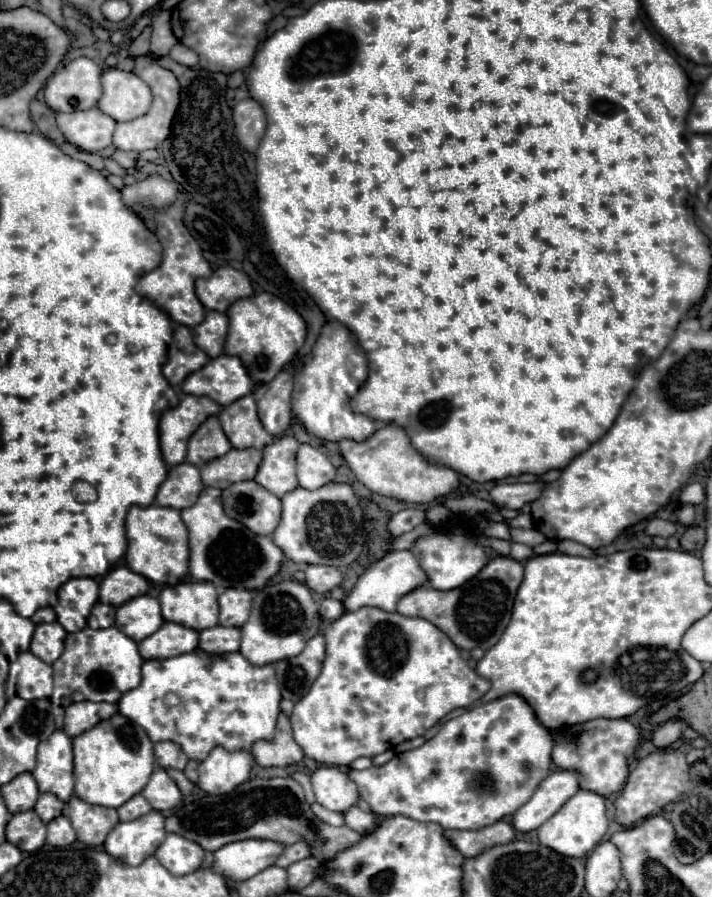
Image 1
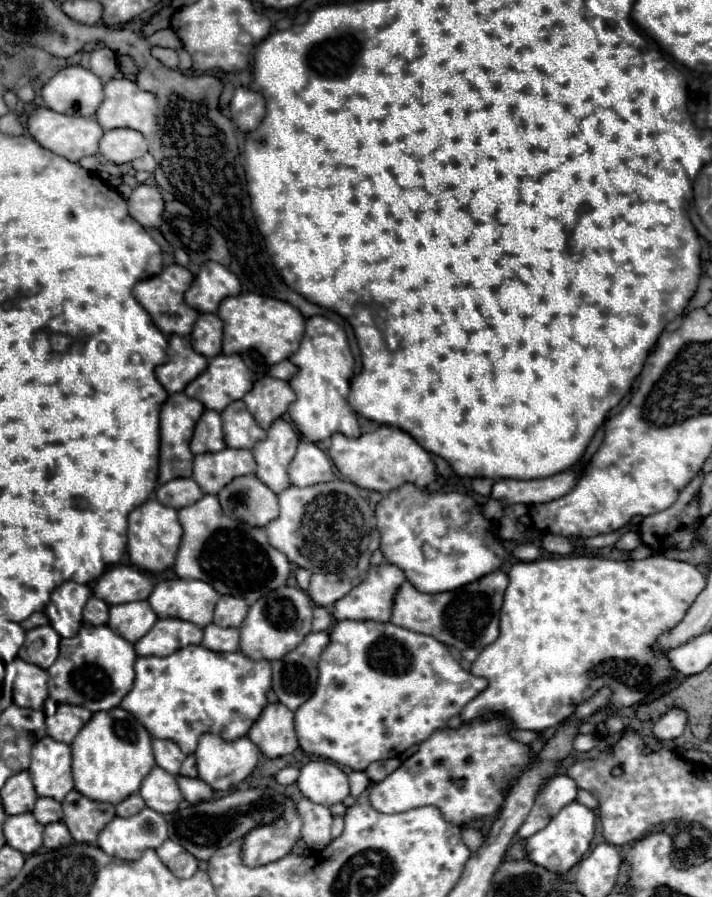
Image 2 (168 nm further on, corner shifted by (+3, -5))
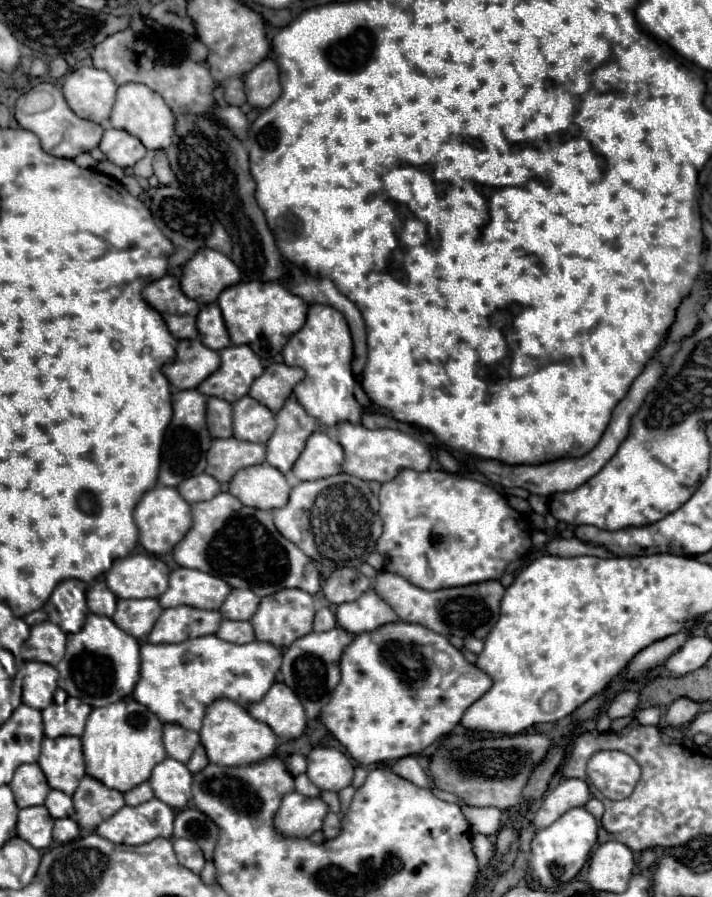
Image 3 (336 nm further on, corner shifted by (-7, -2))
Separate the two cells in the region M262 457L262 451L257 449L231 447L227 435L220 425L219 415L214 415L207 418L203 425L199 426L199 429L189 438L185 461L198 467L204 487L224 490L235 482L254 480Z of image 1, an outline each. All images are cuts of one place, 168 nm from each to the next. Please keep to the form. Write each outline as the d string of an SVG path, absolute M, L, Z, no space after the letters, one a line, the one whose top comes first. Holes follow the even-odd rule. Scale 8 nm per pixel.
M214 415L207 418L189 438L185 461L200 467L210 460L224 456L231 448L220 425L219 415Z
M232 447L227 454L210 460L198 467L198 470L204 487L224 490L235 482L254 480L262 457L262 451L257 449Z

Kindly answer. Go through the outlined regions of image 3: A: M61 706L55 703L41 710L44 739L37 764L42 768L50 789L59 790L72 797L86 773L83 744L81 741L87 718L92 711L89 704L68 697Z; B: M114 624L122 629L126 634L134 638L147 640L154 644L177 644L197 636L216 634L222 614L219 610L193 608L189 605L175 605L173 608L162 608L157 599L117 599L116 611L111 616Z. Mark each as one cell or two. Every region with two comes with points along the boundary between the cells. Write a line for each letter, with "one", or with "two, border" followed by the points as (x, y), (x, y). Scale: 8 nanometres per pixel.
A: two, border (80, 737), (78, 735), (60, 735), (45, 738)
B: two, border (162, 608), (153, 624), (146, 639)

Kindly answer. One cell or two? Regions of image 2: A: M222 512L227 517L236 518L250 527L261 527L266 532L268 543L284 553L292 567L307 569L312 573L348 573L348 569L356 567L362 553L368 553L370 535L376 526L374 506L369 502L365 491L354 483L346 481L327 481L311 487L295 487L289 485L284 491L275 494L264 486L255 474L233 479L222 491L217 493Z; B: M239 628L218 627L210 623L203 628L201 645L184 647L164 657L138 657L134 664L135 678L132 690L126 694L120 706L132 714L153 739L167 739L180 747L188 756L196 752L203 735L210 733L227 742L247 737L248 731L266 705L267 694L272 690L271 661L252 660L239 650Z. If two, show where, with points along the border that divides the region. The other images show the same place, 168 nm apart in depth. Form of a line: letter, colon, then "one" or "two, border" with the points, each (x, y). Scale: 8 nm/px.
A: two, border (277, 494), (278, 513), (270, 522), (262, 527)
B: two, border (200, 645), (220, 652), (238, 650)

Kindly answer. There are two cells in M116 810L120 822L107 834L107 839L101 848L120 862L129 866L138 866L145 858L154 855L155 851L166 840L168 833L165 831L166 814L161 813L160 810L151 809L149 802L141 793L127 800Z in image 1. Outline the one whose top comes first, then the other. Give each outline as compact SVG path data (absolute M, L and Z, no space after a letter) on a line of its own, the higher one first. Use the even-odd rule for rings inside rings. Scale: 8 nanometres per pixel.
M140 793L127 800L125 804L119 806L116 810L120 821L129 822L143 817L143 814L150 813L152 809L149 802Z
M152 809L135 821L120 821L107 834L101 848L120 862L138 866L166 840L165 820L166 814Z

